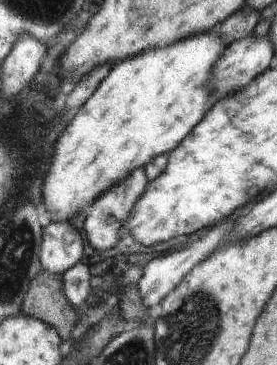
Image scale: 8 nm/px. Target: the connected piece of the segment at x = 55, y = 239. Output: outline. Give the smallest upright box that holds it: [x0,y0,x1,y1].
[40,220,83,274]

